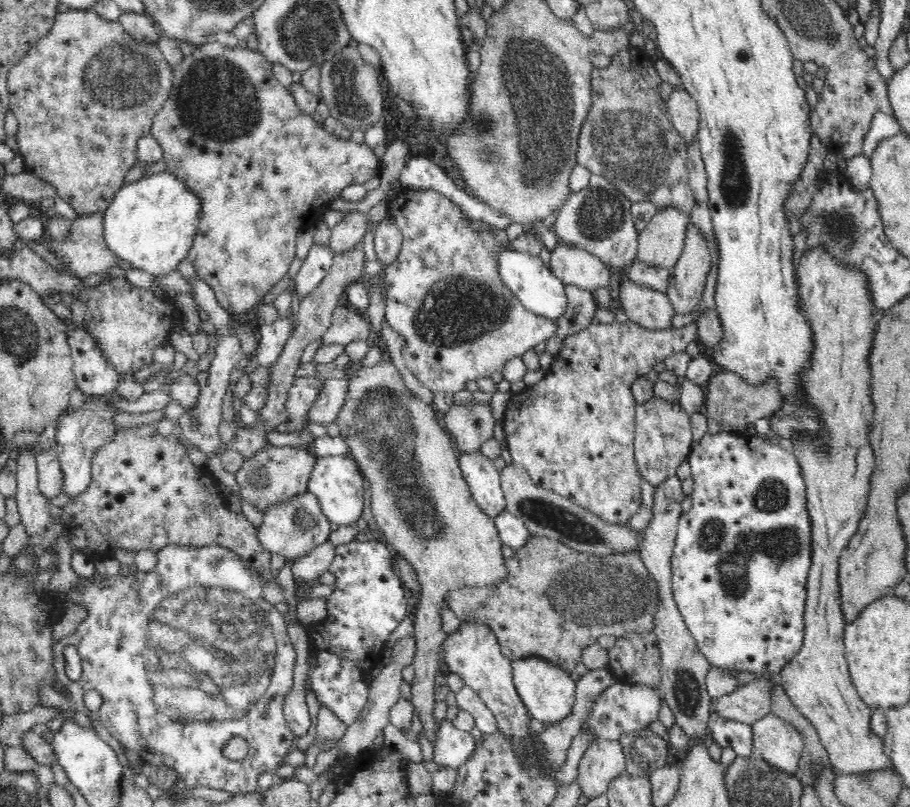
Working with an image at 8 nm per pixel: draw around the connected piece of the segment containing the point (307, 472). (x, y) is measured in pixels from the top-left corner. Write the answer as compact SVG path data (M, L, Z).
M308 445L304 446L267 446L261 449L254 457L246 459L242 468L235 472L235 481L239 486L241 498L247 500L257 510L279 500L292 498L294 495L307 491L307 484L314 471L317 456Z

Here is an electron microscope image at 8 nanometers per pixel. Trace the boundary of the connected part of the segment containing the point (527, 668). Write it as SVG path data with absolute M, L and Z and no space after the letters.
M525 658L512 662L511 666L516 690L526 709L530 710L531 718L536 718L549 726L564 721L573 713L575 683L570 674L552 662L544 661L543 658Z

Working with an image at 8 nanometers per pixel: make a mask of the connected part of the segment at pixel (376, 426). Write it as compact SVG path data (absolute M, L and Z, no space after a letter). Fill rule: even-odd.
M385 355L379 362L374 362L374 366L361 366L356 376L351 378L347 382L347 398L343 404L342 409L339 410L338 418L335 421L338 427L341 429L341 437L346 441L349 447L349 457L358 464L359 470L366 477L366 480L370 482L370 498L371 498L371 514L373 514L376 525L381 532L383 539L388 545L391 545L395 549L397 554L401 554L407 561L408 564L416 571L416 576L419 586L419 598L418 607L415 612L415 620L413 622L415 626L415 641L416 641L416 652L414 652L414 658L412 658L414 666L414 679L411 685L411 702L415 706L415 712L417 712L420 722L422 722L423 731L428 740L434 744L436 740L436 732L438 732L439 723L434 719L434 704L437 700L435 699L435 676L438 674L440 668L440 650L442 650L442 644L447 637L447 634L442 630L442 621L440 616L440 606L442 602L445 602L445 594L447 591L452 589L456 590L459 587L474 586L475 588L488 586L491 583L498 583L504 575L507 574L507 568L504 566L504 558L502 556L501 547L504 545L495 526L495 520L484 514L475 500L471 497L471 490L461 473L459 468L459 453L456 450L456 446L452 442L451 435L444 432L444 428L437 422L436 414L434 413L433 406L422 402L422 398L418 398L418 394L414 394L414 390L410 390L410 386L406 386L406 382L402 379L402 374L391 360Z

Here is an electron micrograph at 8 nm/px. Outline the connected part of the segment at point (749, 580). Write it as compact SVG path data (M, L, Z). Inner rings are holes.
M721 431L718 434L706 433L691 450L688 464L692 468L692 510L682 513L679 518L675 546L670 560L673 578L673 595L676 606L685 625L695 638L697 647L709 660L710 665L722 669L748 671L754 674L772 673L783 670L789 659L798 654L803 643L803 610L806 606L806 579L811 565L811 527L807 513L806 487L798 466L798 459L784 444L772 444L746 432L743 435Z

